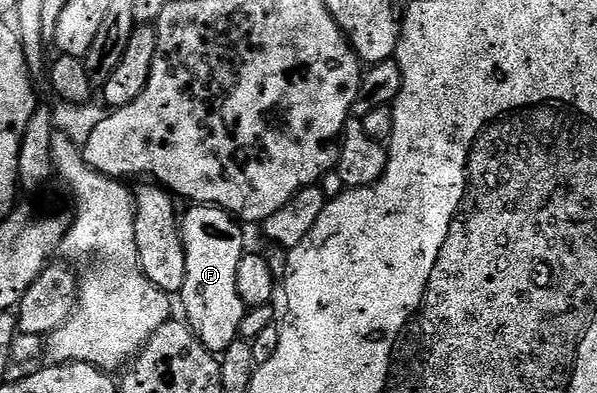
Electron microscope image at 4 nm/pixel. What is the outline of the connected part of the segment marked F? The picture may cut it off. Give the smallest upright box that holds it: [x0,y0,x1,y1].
[180,206,248,354]

